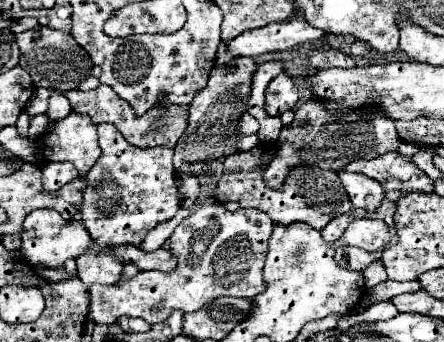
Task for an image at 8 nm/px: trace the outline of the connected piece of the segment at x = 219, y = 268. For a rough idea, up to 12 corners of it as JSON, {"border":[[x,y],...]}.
{"border":[[203,204],[171,272],[89,288],[88,317],[165,322],[265,290],[273,222]]}

